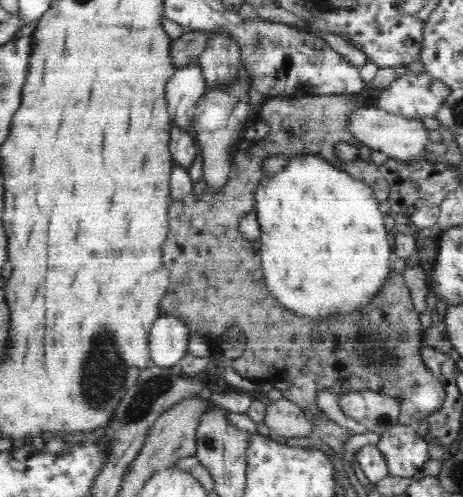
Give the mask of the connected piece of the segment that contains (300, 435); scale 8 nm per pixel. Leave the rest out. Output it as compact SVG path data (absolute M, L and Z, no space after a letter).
M286 396L267 406L265 424L272 434L284 439L306 439L313 426L304 412Z

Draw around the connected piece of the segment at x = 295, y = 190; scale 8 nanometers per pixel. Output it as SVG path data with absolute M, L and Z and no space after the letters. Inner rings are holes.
M311 154L292 156L284 170L262 175L262 182L255 188L253 211L260 225L261 265L268 292L288 312L304 318L324 318L372 301L387 283L394 257L378 204L372 187Z

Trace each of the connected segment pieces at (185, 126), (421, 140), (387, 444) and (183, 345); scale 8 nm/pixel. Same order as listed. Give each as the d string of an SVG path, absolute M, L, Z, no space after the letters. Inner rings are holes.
M198 63L178 67L172 74L166 84L165 97L167 111L180 130L190 130L196 104L207 90L203 71Z
M374 105L356 109L347 122L347 129L359 142L401 162L422 162L420 154L426 152L426 144L428 144L428 134L424 130L423 120L389 113Z
M396 424L389 432L380 435L376 444L387 462L390 475L411 477L430 460L429 443L416 433L415 425Z
M162 313L152 323L148 334L152 364L164 368L179 364L185 358L189 341L193 339L184 321Z

